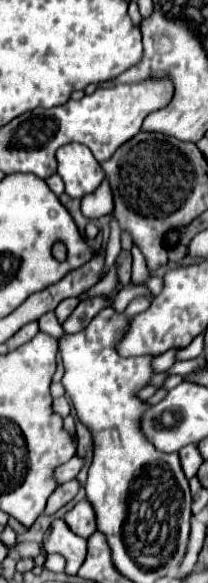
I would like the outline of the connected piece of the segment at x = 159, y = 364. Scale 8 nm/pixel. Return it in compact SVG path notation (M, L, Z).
M170 348L167 352L158 356L154 359L152 367L154 368L154 374L160 372L165 372L168 370L175 362L175 355L178 352L178 348Z

